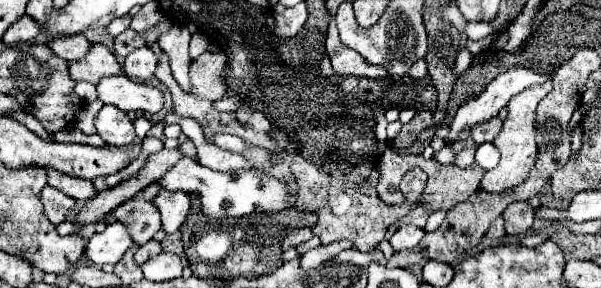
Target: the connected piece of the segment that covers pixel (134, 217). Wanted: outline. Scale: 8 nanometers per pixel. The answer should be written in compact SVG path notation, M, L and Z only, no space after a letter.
M138 197L122 203L114 211L116 221L120 221L128 227L130 237L136 245L144 245L160 229L160 217L158 215L160 213L156 211L156 207L152 207L150 201L144 201Z

